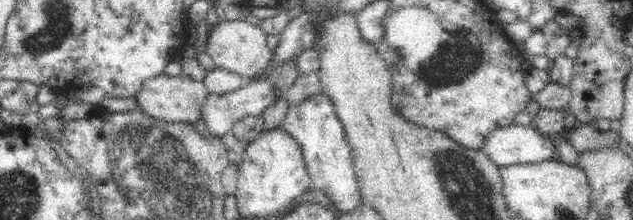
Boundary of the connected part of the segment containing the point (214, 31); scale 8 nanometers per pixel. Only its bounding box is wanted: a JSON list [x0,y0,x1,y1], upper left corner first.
[206,17,274,80]

